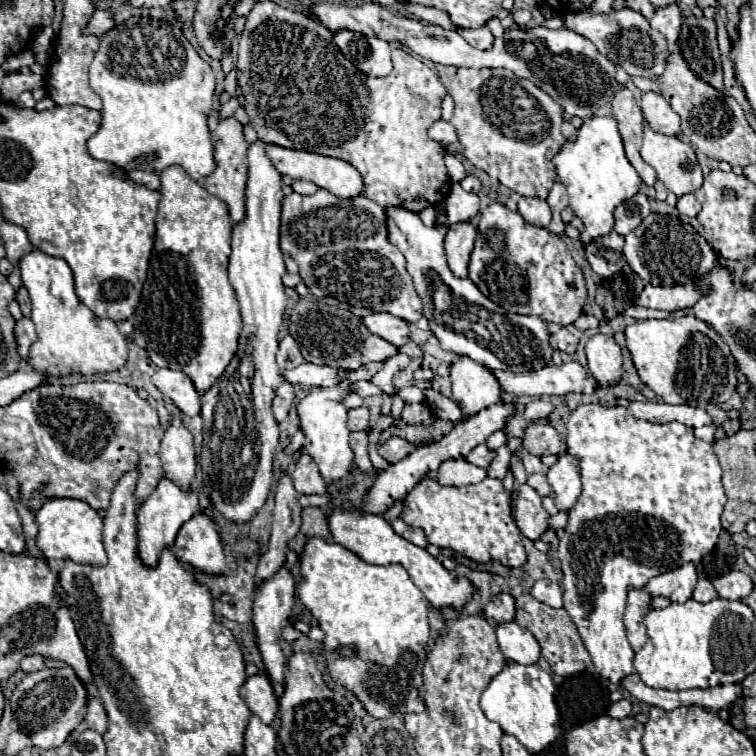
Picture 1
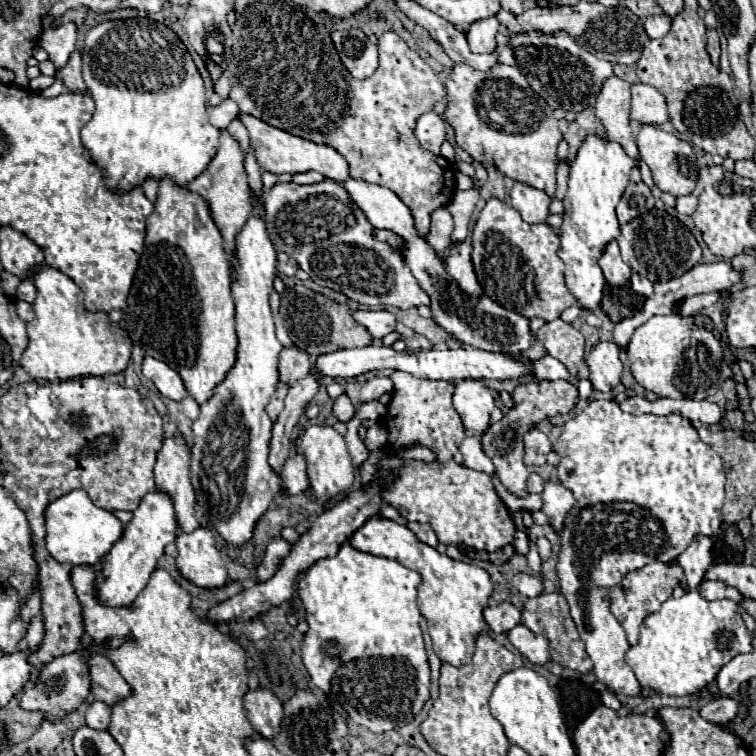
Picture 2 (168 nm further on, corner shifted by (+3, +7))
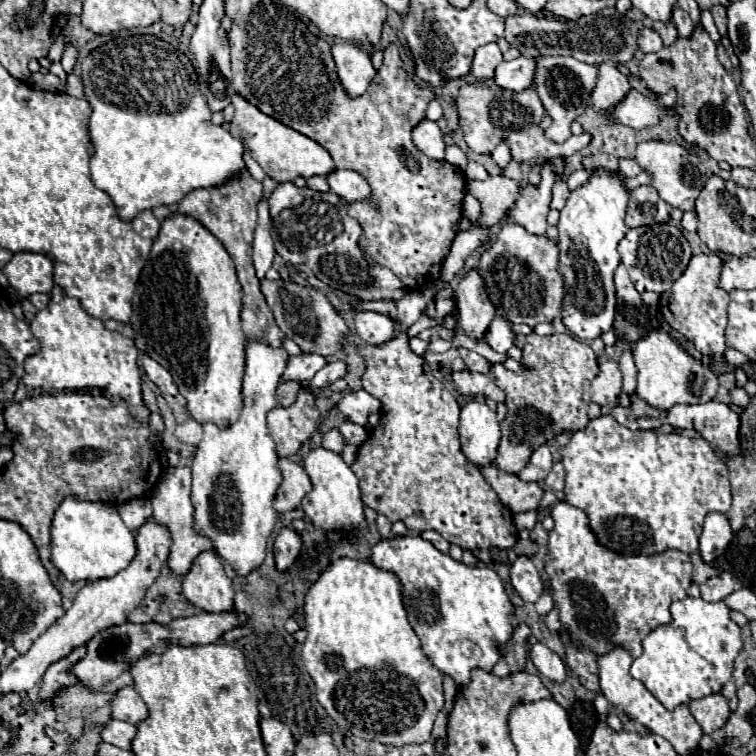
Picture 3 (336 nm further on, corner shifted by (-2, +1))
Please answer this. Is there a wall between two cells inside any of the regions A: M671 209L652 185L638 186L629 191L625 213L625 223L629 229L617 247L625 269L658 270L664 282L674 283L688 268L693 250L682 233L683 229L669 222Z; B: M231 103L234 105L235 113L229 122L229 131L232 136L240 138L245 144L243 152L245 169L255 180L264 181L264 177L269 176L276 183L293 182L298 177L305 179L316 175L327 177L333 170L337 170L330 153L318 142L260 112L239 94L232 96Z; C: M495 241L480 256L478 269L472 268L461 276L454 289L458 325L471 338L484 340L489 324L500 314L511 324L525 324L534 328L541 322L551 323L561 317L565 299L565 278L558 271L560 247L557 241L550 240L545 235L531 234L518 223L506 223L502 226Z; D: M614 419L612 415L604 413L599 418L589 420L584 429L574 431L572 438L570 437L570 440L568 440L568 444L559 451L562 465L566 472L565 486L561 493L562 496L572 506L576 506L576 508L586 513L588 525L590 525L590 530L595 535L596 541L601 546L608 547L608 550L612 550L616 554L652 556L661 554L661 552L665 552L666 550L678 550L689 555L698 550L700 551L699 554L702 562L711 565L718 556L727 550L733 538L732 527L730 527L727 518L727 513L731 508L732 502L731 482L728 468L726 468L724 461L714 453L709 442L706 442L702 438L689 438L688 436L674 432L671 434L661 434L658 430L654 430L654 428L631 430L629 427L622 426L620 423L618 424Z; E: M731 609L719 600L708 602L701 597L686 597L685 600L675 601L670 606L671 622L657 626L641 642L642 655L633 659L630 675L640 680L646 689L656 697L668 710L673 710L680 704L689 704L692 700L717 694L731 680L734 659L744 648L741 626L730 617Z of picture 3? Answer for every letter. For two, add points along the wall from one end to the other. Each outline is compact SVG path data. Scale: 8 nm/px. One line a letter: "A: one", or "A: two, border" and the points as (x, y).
A: two, border (668, 221), (648, 224), (629, 228)
B: two, border (245, 147), (255, 161), (266, 175)
C: two, border (477, 269), (491, 304), (498, 313)
D: two, border (726, 513), (711, 512), (703, 520), (698, 538), (698, 549)
E: one

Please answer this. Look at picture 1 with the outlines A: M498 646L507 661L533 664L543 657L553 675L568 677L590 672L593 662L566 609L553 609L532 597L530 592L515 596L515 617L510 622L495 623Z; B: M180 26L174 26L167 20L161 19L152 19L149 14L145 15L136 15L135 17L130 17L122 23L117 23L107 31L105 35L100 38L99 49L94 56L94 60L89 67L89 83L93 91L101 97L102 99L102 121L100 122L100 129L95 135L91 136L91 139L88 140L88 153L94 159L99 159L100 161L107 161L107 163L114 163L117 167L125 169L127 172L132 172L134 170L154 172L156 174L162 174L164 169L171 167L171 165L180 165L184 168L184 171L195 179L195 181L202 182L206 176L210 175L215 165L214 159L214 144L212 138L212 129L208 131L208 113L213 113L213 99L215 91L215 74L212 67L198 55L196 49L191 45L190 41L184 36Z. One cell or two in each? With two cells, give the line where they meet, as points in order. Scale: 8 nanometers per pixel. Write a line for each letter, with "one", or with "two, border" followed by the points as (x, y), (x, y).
A: two, border (513, 620), (523, 626), (533, 636), (539, 645), (541, 656)
B: one

